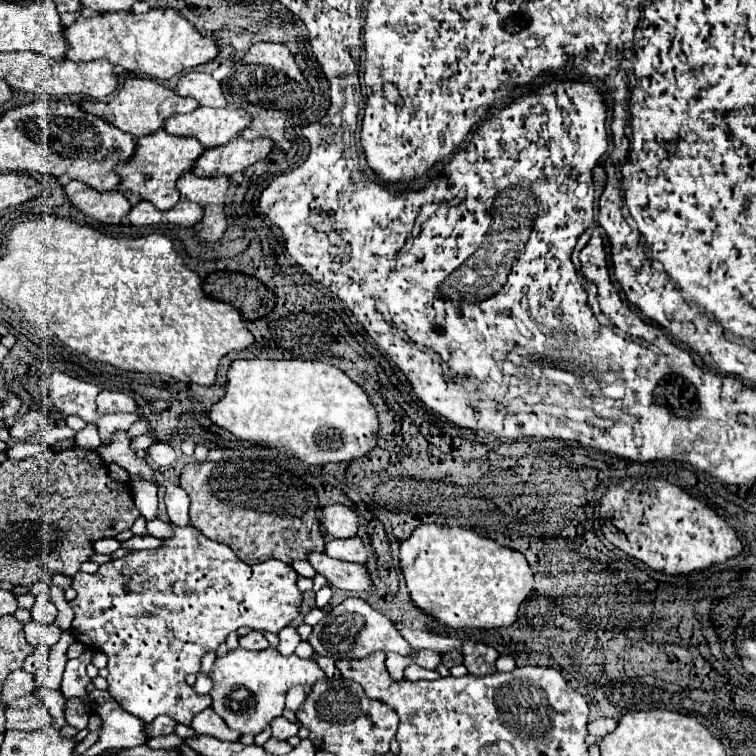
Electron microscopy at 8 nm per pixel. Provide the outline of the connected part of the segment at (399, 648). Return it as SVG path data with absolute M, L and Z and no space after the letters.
M348 598L336 608L332 608L314 628L308 638L314 652L320 656L330 656L334 660L338 658L362 658L370 652L396 652L396 654L408 654L412 648L408 642L400 636L396 630L396 624L390 622L384 614L376 612L368 602L360 598Z

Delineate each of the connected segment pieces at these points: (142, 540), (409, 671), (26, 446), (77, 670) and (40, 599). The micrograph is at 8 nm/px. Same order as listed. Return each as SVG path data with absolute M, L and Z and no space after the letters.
M134 535L130 540L121 542L122 548L129 550L144 550L144 549L156 549L162 544L161 539L153 536L137 536Z
M410 664L406 670L404 670L404 680L436 680L441 678L440 674L436 670L424 670L416 664Z
M16 442L10 450L6 450L8 458L28 458L28 456L36 456L38 452L42 452L44 446L42 444L30 444L30 442Z
M86 648L86 652L82 656L78 656L76 660L68 660L66 662L66 670L64 670L64 680L62 680L62 688L60 692L64 696L74 696L74 698L82 698L86 696L86 684L90 682L90 678L86 676L86 666L92 660L92 652Z
M44 590L36 596L36 602L32 606L32 618L38 620L40 624L52 624L56 620L56 606L54 606L48 590Z

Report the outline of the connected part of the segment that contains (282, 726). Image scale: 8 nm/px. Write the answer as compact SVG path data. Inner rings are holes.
M278 716L272 720L272 738L276 740L288 740L290 736L296 736L298 724L286 720L284 716Z

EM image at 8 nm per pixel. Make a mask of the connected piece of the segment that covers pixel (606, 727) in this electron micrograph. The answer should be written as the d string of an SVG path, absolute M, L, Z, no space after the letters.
M596 718L594 722L588 724L588 732L590 732L592 736L602 738L602 736L610 734L610 732L616 728L616 724L618 724L618 720L614 720L614 718Z

